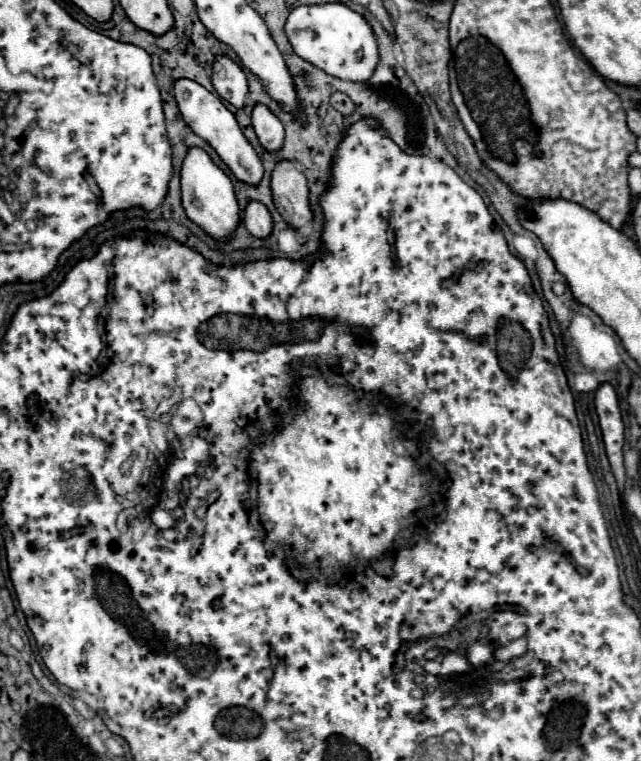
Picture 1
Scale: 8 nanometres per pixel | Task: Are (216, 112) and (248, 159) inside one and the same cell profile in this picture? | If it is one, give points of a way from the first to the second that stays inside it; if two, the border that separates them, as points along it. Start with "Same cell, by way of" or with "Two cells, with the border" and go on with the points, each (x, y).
Same cell, by way of (230, 138)

